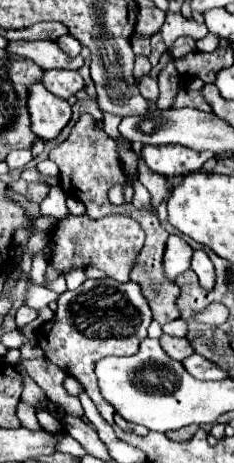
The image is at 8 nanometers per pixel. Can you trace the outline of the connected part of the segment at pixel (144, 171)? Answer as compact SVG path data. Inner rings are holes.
M132 143L132 149L138 155L138 171L139 181L147 187L147 191L151 193L151 205L153 207L159 207L161 201L169 195L169 189L171 185L165 181L163 175L157 175L153 171L149 171L149 167L145 167L145 162L141 157L141 150L143 145L141 143Z

